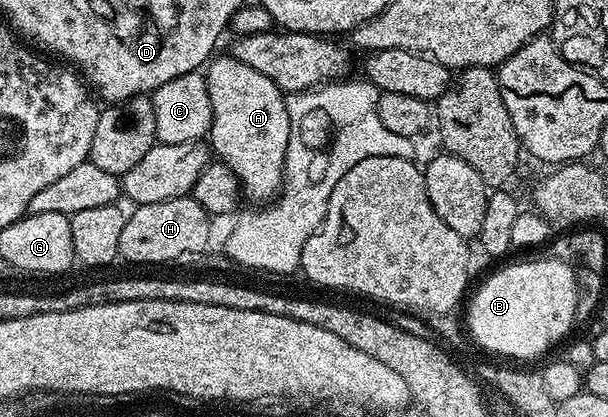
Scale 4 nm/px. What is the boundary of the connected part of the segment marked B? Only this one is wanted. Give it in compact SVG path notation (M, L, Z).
M524 260L521 264L508 264L500 268L476 293L473 291L472 305L468 308L466 328L488 352L497 352L500 356L517 356L528 360L531 356L540 356L551 344L556 344L576 320L576 268L560 260Z

